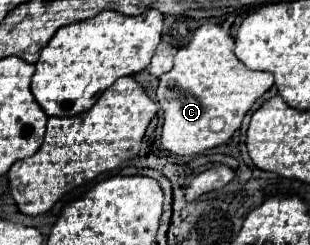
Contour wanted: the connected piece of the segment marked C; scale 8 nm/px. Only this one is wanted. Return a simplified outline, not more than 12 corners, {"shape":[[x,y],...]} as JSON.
{"shape":[[204,23],[160,77],[162,145],[232,137],[272,73],[246,69]]}

